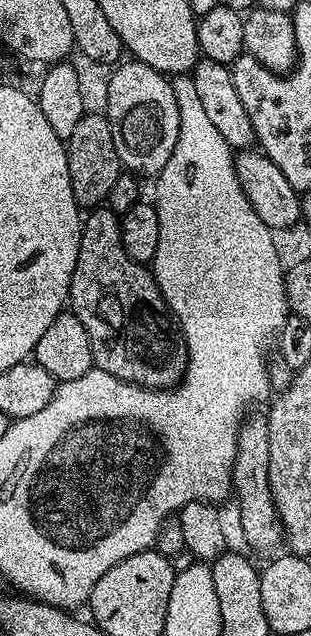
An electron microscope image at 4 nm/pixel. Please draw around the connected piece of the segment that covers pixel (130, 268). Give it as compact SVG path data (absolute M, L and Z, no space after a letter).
M93 209L84 216L68 302L73 314L79 317L79 321L83 321L83 329L87 329L87 341L91 341L96 370L111 373L139 387L154 389L176 387L184 379L185 367L189 364L189 350L181 336L181 328L177 326L177 320L169 314L169 306L161 296L152 270L146 264L136 263L123 249L121 221L113 211Z

